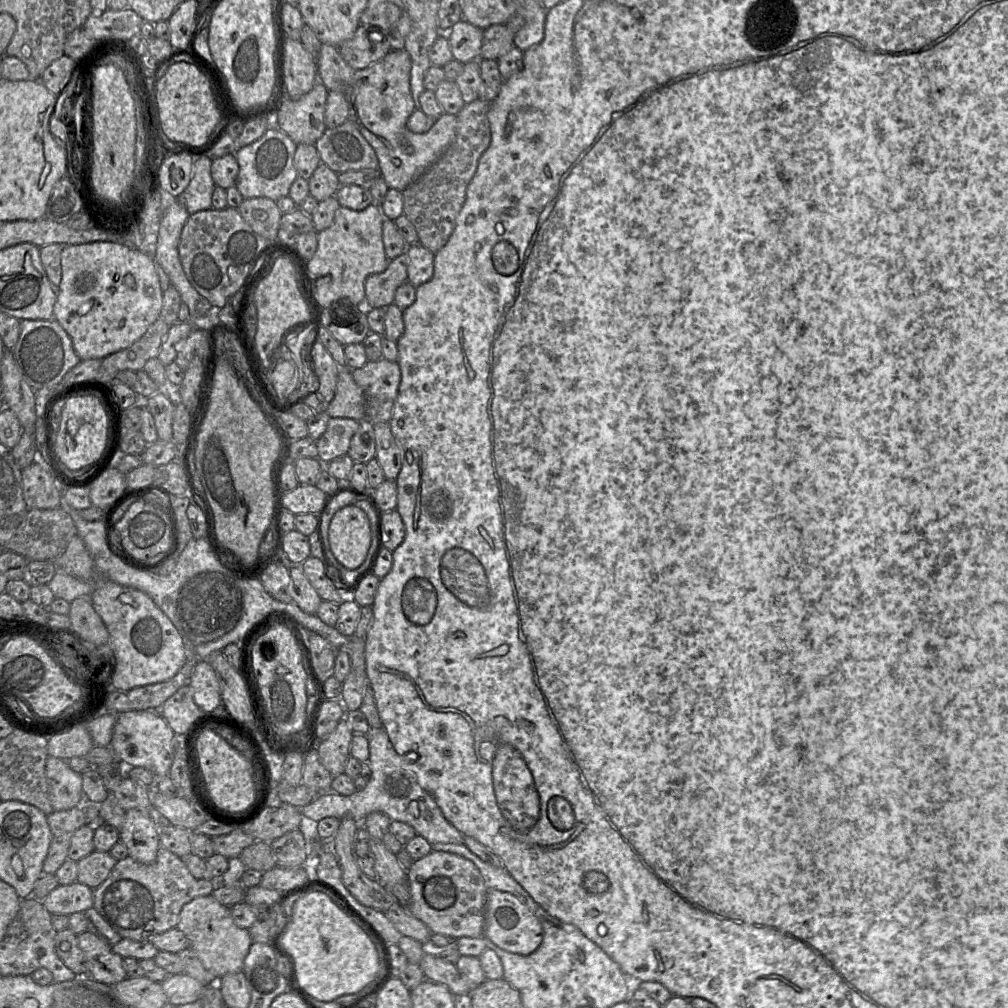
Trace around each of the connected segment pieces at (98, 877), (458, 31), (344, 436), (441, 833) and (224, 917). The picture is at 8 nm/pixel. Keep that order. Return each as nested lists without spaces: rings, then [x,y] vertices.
[[[94,850],[77,861],[77,882],[94,890],[106,880],[116,863],[117,860],[110,852]]]
[[[461,19],[451,27],[447,38],[455,60],[463,64],[471,60],[480,60],[483,29]]]
[[[330,418],[326,431],[316,441],[318,459],[323,464],[348,454],[350,442],[360,422],[348,418]]]
[[[384,727],[370,728],[367,737],[372,774],[366,787],[348,796],[331,790],[319,793],[311,803],[299,808],[302,814],[317,822],[326,817],[349,817],[357,824],[365,825],[365,818],[369,813],[383,812],[391,820],[412,826],[416,834],[424,837],[430,844],[464,843],[463,835],[444,817],[433,797],[420,786],[416,774],[409,769],[405,756],[396,752]]]
[[[212,894],[196,897],[186,903],[179,914],[176,927],[185,934],[189,947],[195,951],[205,969],[216,976],[216,980],[228,973],[242,971],[253,941],[248,929],[235,924],[231,907],[221,904]]]

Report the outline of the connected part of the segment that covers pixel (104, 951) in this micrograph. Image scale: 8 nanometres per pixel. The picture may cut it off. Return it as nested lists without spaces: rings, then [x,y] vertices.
[[[90,931],[78,937],[78,945],[89,961],[89,976],[101,983],[113,986],[126,979],[123,957],[113,952],[112,947]]]

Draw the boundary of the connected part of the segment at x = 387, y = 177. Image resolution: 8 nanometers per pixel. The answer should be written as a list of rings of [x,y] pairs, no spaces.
[[[391,50],[383,59],[367,68],[356,70],[351,84],[343,92],[349,103],[349,120],[355,123],[375,150],[378,168],[389,188],[399,191],[405,190],[419,179],[442,156],[456,135],[456,115],[448,113],[437,118],[431,129],[425,133],[414,133],[408,129],[408,118],[416,110],[410,85],[411,67],[411,57],[407,50]]]

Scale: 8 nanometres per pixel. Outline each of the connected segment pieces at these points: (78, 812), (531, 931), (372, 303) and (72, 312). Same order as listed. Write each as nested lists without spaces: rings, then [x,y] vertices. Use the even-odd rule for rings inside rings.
[[[85,807],[53,811],[47,815],[47,822],[51,830],[51,844],[44,861],[43,873],[55,874],[68,859],[72,835],[78,828],[87,825]]]
[[[489,890],[484,937],[504,951],[527,956],[534,953],[541,945],[543,929],[537,917],[516,896],[498,890]]]
[[[403,252],[390,260],[387,269],[372,274],[365,281],[365,302],[367,308],[387,308],[394,303],[395,292],[408,282],[408,255]]]
[[[95,241],[67,245],[61,252],[62,279],[57,290],[54,317],[72,340],[80,360],[103,359],[130,347],[160,317],[163,291],[153,257],[123,244]]]

